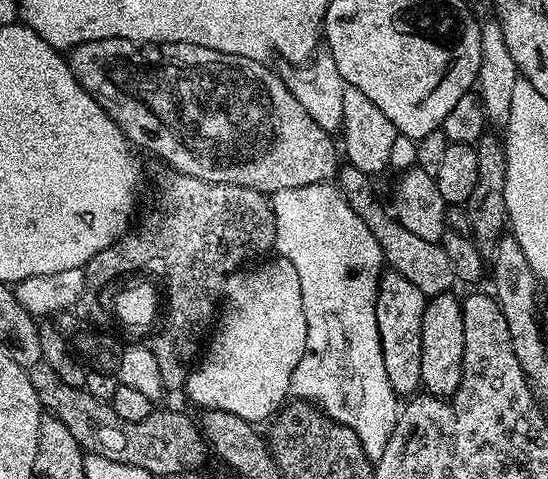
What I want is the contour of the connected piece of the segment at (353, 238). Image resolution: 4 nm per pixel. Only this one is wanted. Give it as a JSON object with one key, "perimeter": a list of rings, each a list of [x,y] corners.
{"perimeter":[[[330,182],[301,185],[301,189],[281,189],[270,196],[275,214],[274,250],[297,269],[301,280],[301,301],[305,305],[307,340],[305,353],[293,369],[291,395],[314,405],[332,424],[353,429],[368,459],[377,461],[389,445],[393,425],[401,410],[400,400],[386,376],[382,343],[378,333],[377,297],[380,276],[385,271],[381,245],[369,233],[365,221],[353,213],[338,186]]]}

